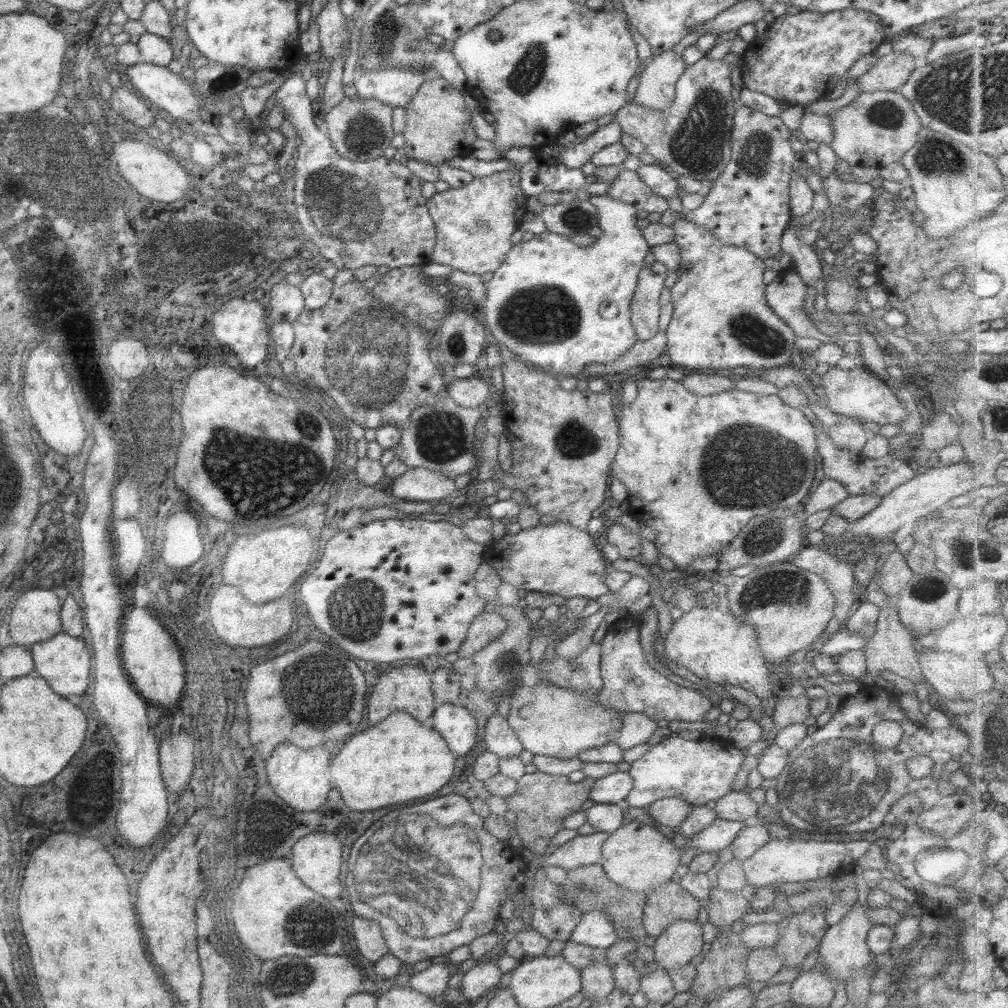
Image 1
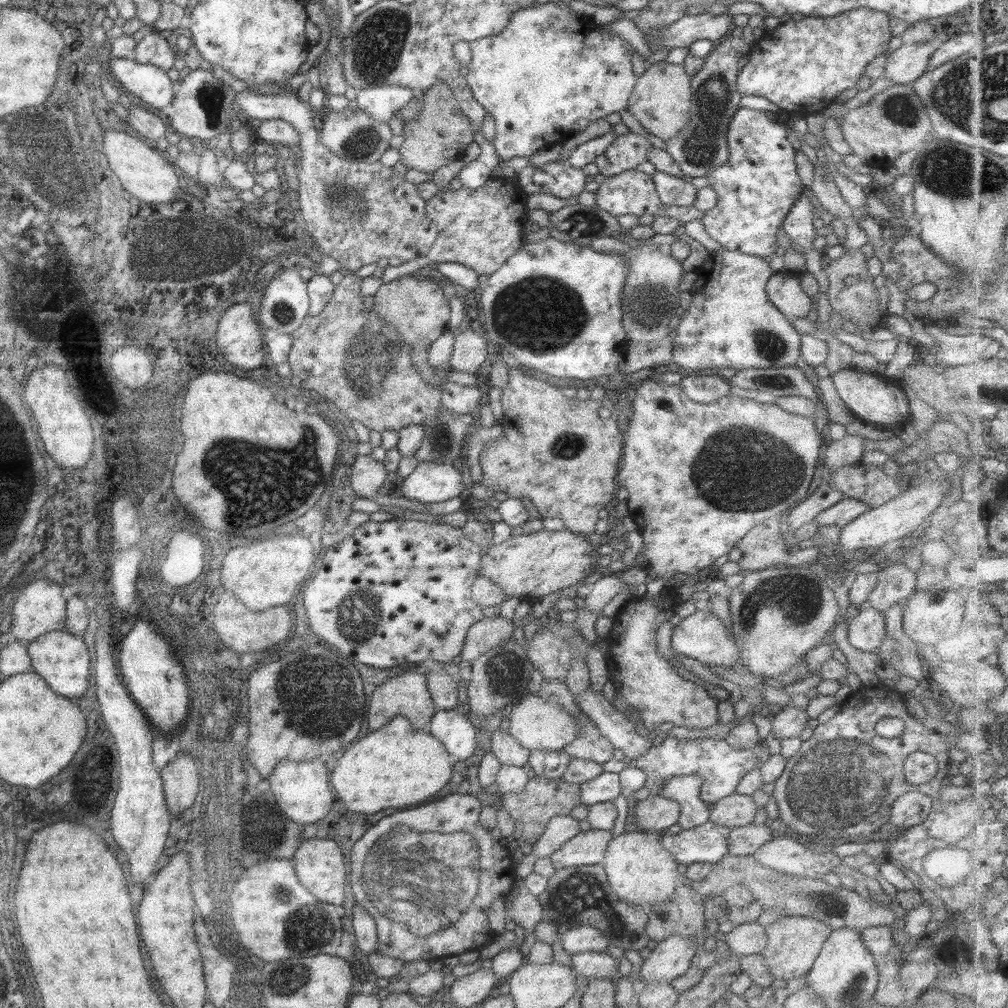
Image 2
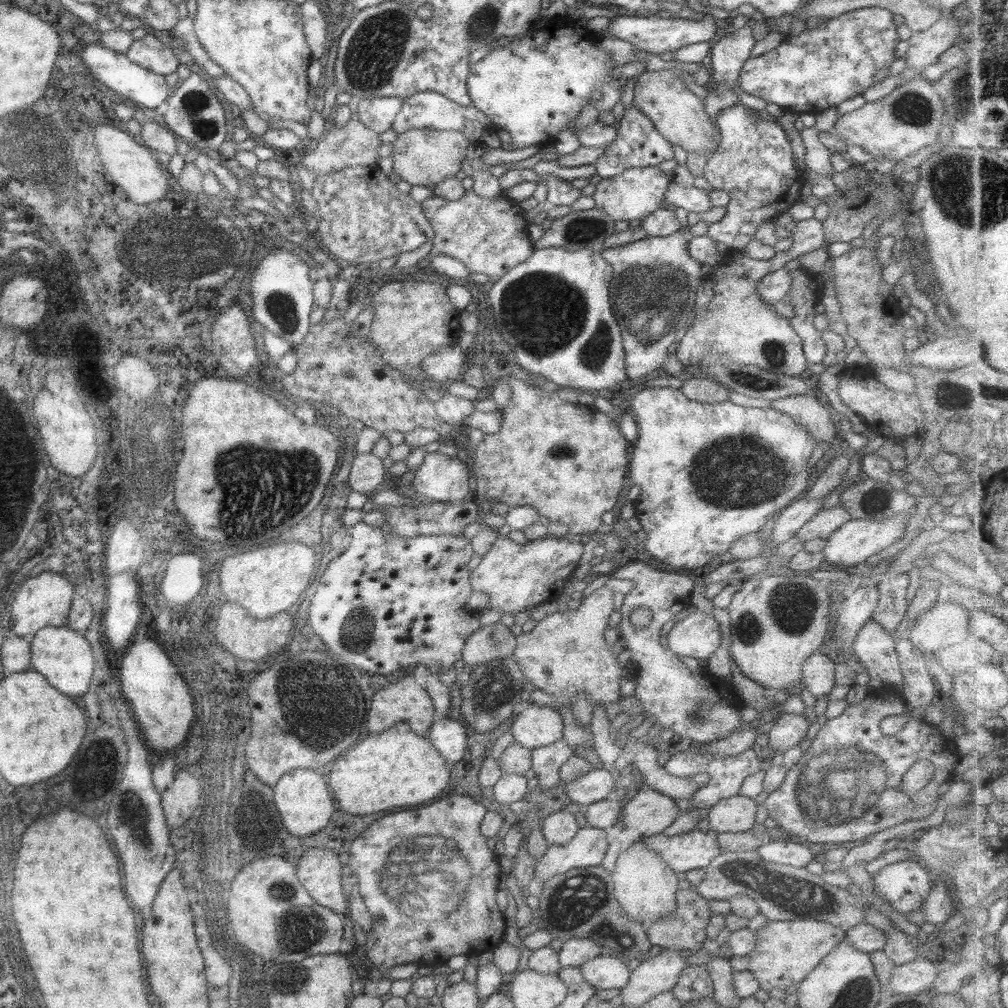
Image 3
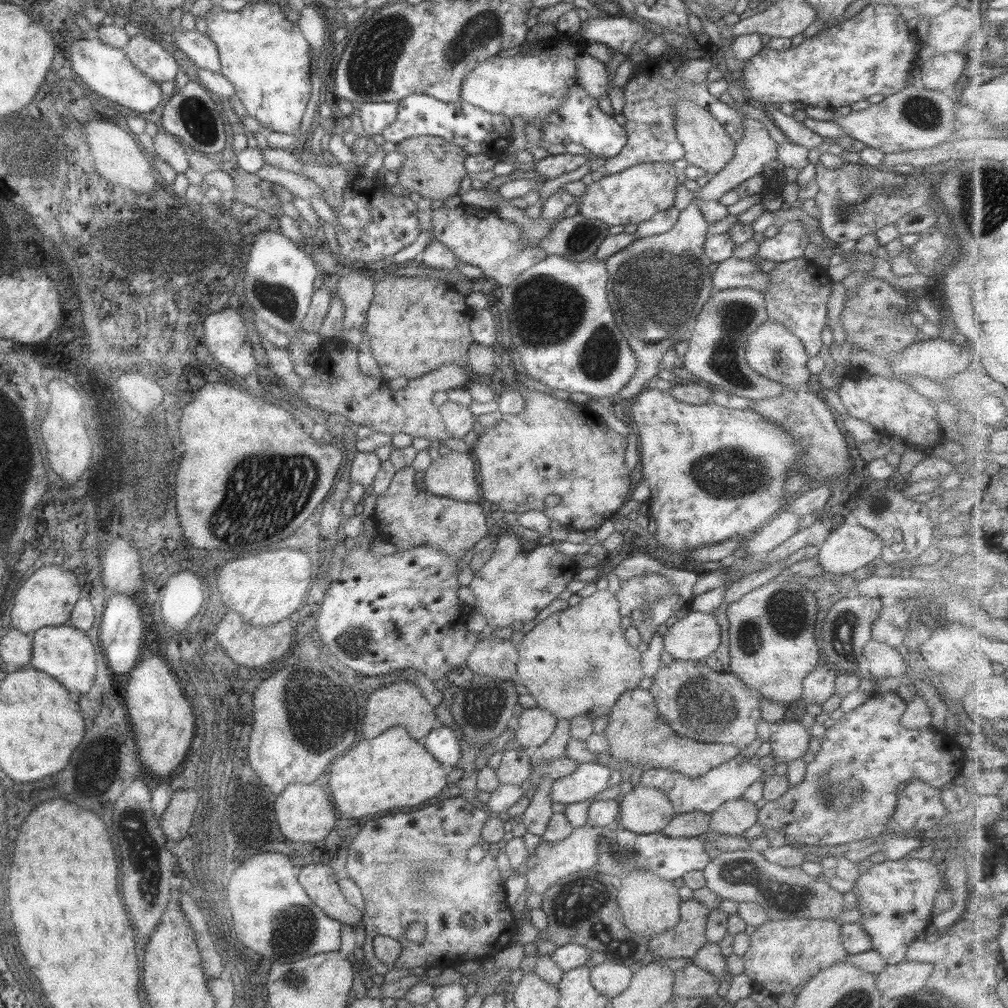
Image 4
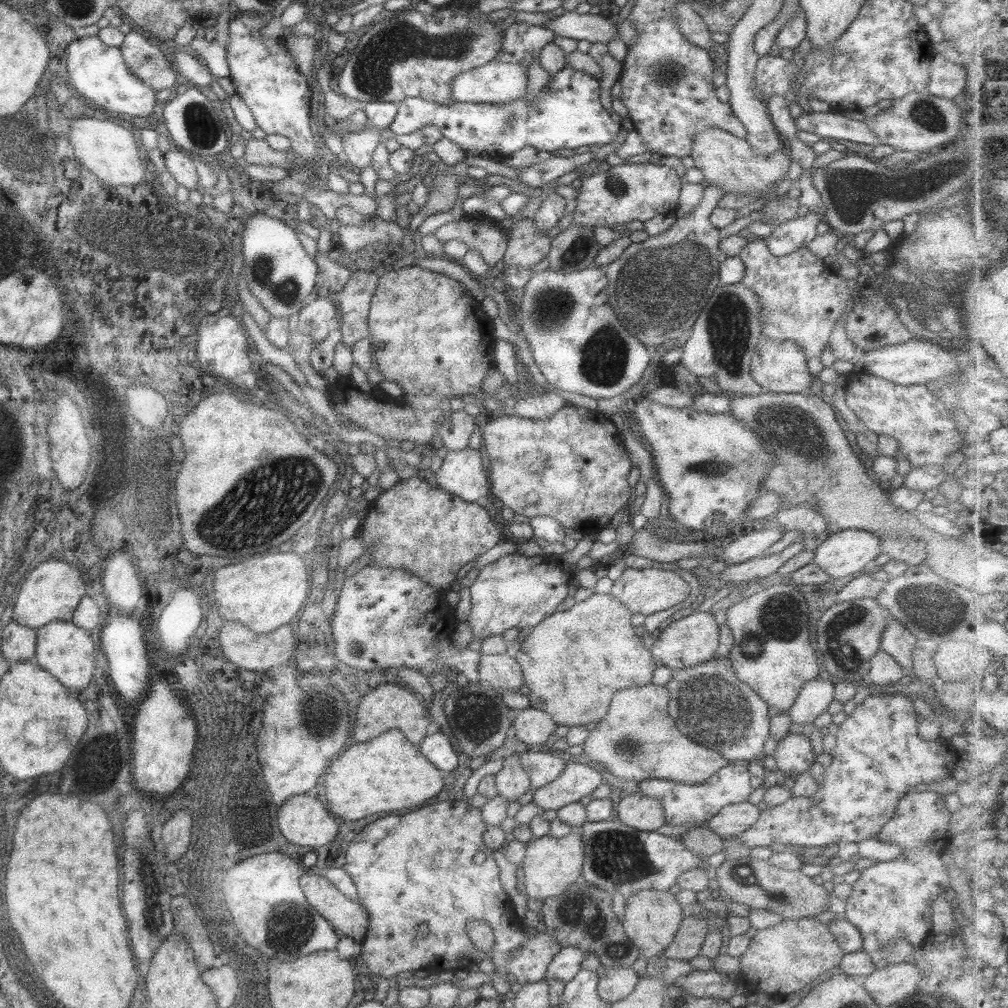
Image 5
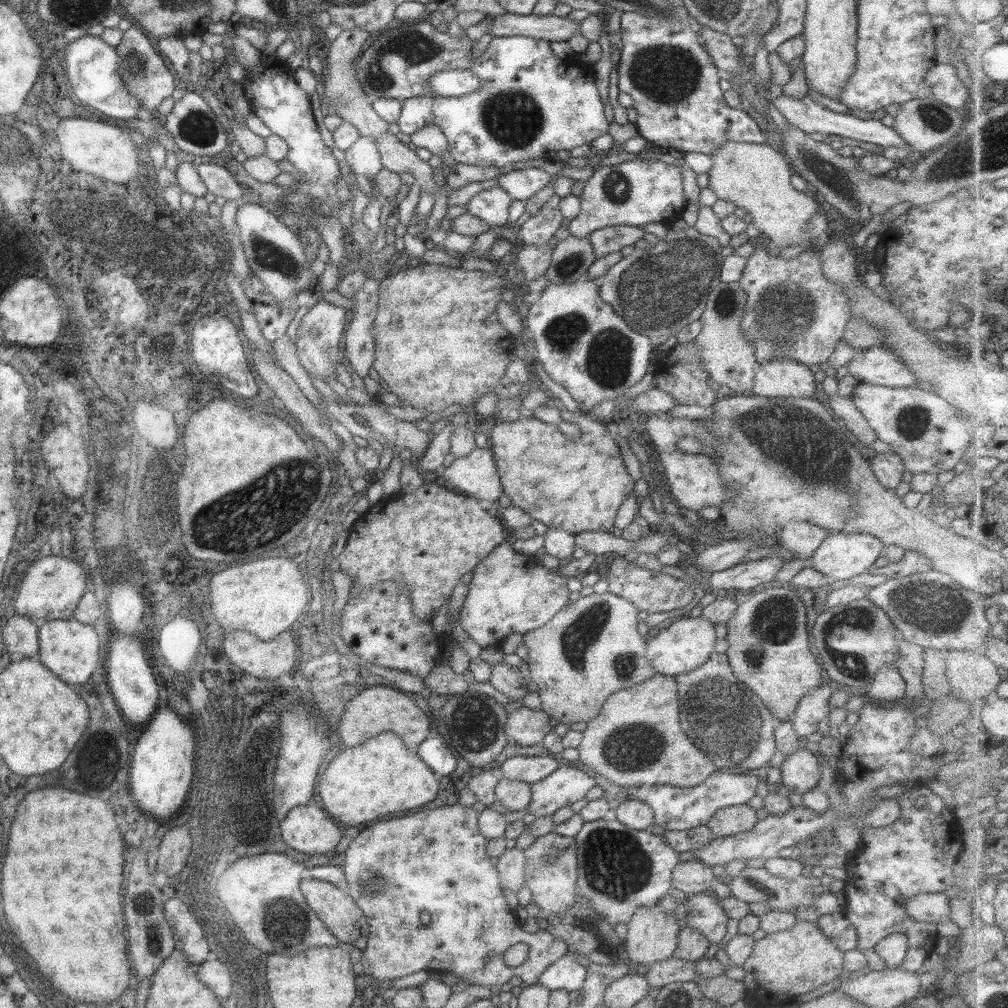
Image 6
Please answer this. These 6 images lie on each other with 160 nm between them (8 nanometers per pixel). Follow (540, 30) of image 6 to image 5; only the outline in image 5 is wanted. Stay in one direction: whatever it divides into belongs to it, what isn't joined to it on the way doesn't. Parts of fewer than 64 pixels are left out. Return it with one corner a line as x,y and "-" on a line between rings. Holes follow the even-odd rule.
557,12
552,21
546,22
543,26
550,30
554,36
559,38
571,38
571,40
587,40
605,43
617,35
616,26
607,21
605,16
597,14
576,14
570,12

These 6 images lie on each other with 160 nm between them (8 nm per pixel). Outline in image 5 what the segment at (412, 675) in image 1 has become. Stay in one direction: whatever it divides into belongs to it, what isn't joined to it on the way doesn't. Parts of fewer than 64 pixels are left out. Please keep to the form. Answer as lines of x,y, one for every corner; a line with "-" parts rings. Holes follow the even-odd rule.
384,676
391,684
381,684
375,690
370,690
361,697
354,713
351,715
351,740
353,742
367,742
386,730
397,729
411,744
419,744
421,739
429,733
430,718
426,705
421,705
404,686

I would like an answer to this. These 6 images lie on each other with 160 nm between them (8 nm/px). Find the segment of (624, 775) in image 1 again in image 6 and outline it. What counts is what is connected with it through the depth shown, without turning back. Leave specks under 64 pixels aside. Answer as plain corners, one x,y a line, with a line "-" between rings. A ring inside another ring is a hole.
561,762
549,776
530,784
527,812
535,818
551,816
559,808
567,807
583,798
598,783
601,782
592,773
585,773

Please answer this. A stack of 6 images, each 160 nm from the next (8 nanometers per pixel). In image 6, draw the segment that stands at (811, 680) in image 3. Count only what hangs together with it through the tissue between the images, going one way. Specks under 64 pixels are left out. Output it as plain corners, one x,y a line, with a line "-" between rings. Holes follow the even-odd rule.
819,685
804,694
795,706
793,715
789,718
794,733
804,741
809,734
819,732
827,735
829,705
828,698
831,688

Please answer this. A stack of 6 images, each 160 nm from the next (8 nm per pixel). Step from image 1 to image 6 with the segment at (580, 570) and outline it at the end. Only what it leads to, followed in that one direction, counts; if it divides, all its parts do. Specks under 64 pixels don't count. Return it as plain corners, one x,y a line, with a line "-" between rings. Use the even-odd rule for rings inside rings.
501,541
471,571
467,594
458,614
461,630
479,648
497,647
509,634
525,634
543,626
569,601
566,577
540,565
535,556
516,556
509,543

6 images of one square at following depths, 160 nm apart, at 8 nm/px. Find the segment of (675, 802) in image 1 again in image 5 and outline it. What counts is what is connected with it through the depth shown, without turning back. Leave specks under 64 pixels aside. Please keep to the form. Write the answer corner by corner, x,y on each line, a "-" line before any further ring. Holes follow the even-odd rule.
638,791
631,795
620,793
615,812
621,824
638,831
651,832
664,825
659,802
643,796

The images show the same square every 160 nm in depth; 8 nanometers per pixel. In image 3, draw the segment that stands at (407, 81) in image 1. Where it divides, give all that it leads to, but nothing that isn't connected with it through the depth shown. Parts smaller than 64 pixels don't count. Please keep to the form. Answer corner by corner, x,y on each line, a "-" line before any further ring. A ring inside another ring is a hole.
361,98
354,115
369,130
380,134
390,128
392,120
400,109
402,98

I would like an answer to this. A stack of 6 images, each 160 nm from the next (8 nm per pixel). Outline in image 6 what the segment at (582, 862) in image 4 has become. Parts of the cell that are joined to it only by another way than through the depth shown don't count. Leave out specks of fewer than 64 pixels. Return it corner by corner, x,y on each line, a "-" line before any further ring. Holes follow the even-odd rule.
554,830
535,837
522,851
524,855
523,884
531,891
531,901
539,909
537,919
549,920
555,915
567,913
575,903
576,850
572,837
561,836

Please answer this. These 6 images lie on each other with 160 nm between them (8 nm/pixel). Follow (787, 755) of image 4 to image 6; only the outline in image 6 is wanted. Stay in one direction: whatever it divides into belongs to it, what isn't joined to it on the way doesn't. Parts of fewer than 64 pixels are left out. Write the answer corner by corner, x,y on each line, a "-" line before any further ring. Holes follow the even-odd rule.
805,744
797,748
793,754
785,756
779,767
783,788
803,794
809,788
815,787
821,772
816,757
816,750

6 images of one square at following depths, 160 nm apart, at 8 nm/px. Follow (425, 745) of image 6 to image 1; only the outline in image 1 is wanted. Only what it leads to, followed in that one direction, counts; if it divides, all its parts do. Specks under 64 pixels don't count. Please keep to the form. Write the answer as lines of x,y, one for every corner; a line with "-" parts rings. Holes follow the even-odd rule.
442,704
433,709
431,724
446,742
447,748
461,757
471,750
477,726
471,713
459,704

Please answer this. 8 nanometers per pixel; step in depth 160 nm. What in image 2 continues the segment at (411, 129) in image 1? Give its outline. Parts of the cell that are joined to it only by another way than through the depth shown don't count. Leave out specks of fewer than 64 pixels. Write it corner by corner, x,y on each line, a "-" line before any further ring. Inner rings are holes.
442,82
434,84
417,97
422,100
421,112
415,120
403,123
403,142
397,148
398,160
406,168
431,176
438,168
462,156
467,144
473,142
474,131
469,119
459,110
451,91

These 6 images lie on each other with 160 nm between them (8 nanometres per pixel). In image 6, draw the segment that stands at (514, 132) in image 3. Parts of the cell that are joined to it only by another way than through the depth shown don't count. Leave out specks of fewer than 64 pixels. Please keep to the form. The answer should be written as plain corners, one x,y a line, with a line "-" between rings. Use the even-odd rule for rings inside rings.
470,69
445,70
437,72
428,80
431,97
455,98
473,92
480,82

